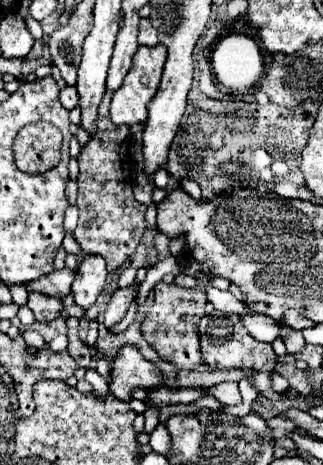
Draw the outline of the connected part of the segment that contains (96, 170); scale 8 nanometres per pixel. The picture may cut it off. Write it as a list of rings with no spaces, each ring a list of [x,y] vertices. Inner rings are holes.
[[[106,90],[100,110],[98,110],[98,132],[90,138],[86,148],[78,156],[80,176],[78,176],[78,228],[74,230],[74,240],[86,254],[102,256],[106,260],[108,272],[118,270],[130,254],[140,244],[140,238],[146,230],[144,212],[146,206],[136,202],[132,194],[130,182],[130,166],[128,166],[128,144],[130,144],[130,128],[114,126],[108,116],[112,92]]]

